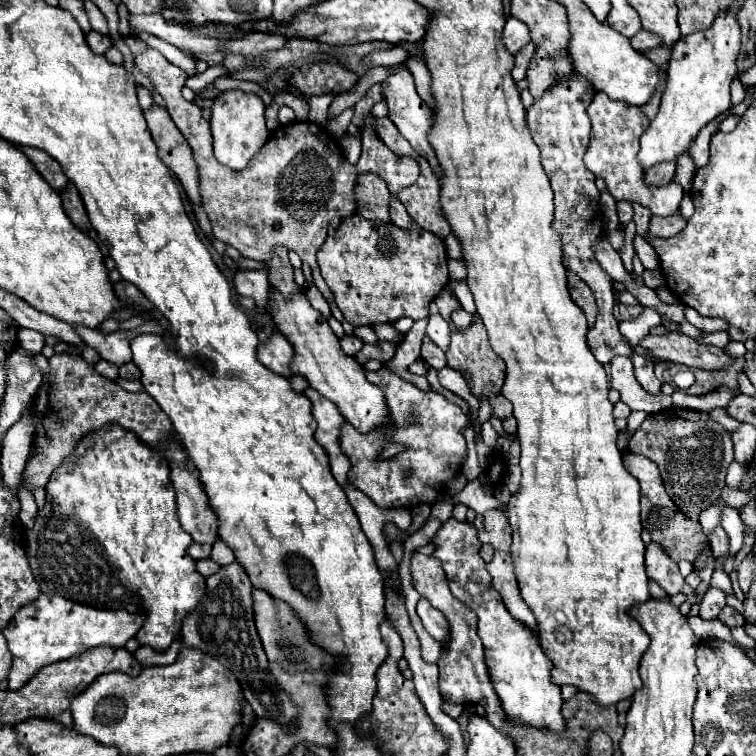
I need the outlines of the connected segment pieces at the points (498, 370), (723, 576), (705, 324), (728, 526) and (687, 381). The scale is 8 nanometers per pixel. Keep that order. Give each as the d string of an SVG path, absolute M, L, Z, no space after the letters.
M474 315L474 323L466 331L454 331L452 333L452 343L450 343L450 349L448 349L446 357L448 357L448 365L452 369L458 369L468 377L470 389L478 399L482 399L484 395L490 399L492 413L498 419L504 419L504 417L512 415L512 403L508 399L504 399L502 395L498 395L500 389L502 389L504 377L506 377L504 361L492 351L492 347L488 343L488 337L486 337L486 329L484 329L482 319L478 315Z
M715 559L715 568L711 578L711 586L719 587L728 595L734 595L732 583L728 574L724 571L723 561Z
M682 305L686 311L686 319L700 331L704 333L711 333L718 330L726 330L728 325L726 321L718 318L700 317L696 311L692 311L690 307Z
M724 507L722 509L722 521L720 525L724 527L724 531L729 537L729 552L731 555L736 555L742 549L742 541L744 541L744 531L748 529L742 519L738 509L734 507Z
M689 370L680 371L673 377L673 382L680 390L686 390L695 381L695 377Z

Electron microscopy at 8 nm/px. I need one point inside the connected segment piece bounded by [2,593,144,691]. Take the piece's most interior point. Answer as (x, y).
(52, 629)

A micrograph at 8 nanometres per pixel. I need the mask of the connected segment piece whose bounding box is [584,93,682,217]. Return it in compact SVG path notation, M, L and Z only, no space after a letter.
M596 93L592 103L586 109L592 131L590 131L590 145L584 155L584 165L596 175L606 181L608 191L616 199L626 199L630 203L640 203L648 207L652 215L668 217L678 211L682 201L682 187L680 183L668 183L664 187L644 185L644 167L638 163L636 153L640 147L640 135L648 129L650 121L636 105L624 105L624 101L612 101L604 93Z

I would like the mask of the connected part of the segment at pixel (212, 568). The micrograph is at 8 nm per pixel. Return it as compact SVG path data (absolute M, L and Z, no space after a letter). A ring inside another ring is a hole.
M204 559L204 561L196 561L196 571L202 575L202 577L210 577L212 573L216 573L220 569L220 565L216 565L214 561L210 559Z

